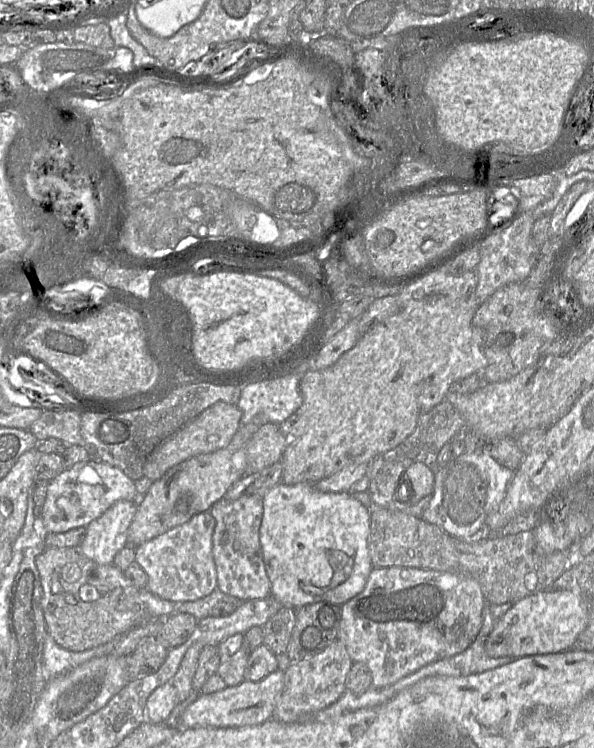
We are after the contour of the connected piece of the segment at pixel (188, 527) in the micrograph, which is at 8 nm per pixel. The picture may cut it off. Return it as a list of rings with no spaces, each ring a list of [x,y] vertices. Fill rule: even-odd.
[[[209,511],[194,515],[184,524],[135,547],[135,561],[147,575],[147,590],[171,602],[204,598],[217,589],[212,538],[215,519]]]

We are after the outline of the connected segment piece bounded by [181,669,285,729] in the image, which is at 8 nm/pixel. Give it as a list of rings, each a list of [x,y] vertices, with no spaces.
[[[277,669],[258,682],[244,679],[240,684],[226,687],[211,694],[200,694],[185,709],[181,717],[181,728],[228,728],[255,726],[272,718],[277,700],[284,687],[284,673]]]

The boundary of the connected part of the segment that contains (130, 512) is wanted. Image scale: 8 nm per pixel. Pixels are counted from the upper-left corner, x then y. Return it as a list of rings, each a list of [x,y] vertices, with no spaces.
[[[120,500],[86,527],[86,537],[79,546],[80,551],[98,564],[112,564],[115,555],[127,545],[127,534],[137,511],[137,501]]]

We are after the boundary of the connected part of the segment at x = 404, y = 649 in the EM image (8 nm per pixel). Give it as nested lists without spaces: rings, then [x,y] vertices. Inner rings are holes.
[[[373,567],[363,590],[341,606],[341,620],[337,640],[344,645],[353,663],[361,662],[368,666],[371,673],[372,687],[386,688],[431,663],[448,659],[464,652],[473,643],[480,631],[483,623],[485,602],[486,599],[480,584],[469,576],[412,567]]]

